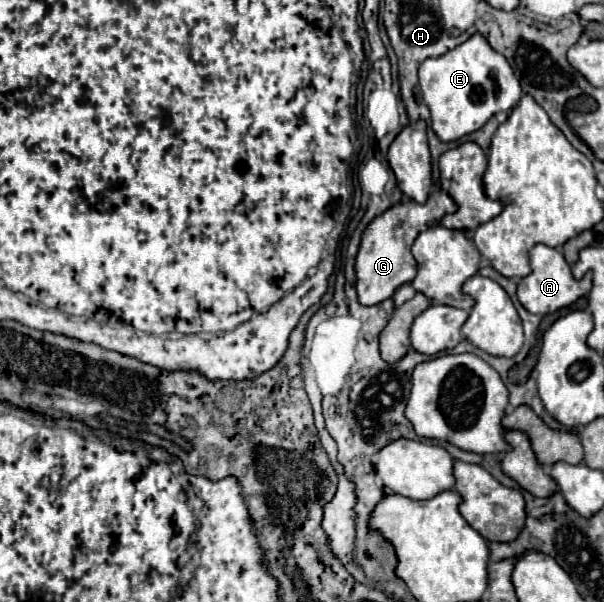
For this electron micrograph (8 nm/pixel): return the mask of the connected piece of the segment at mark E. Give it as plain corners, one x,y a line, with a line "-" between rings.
475,32
467,42
459,44
451,52
445,52
437,58
427,58
419,68
419,86
423,92
423,100
431,110
433,118
433,132
443,142
453,142
461,136
467,136
475,130
479,130
491,116
495,116
501,110
511,110
521,100
521,86
519,80
513,74
513,68
505,60
505,56
489,46
489,42

